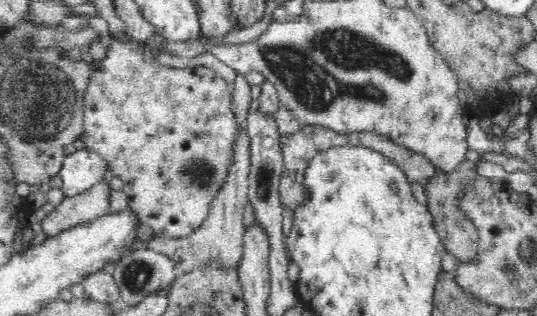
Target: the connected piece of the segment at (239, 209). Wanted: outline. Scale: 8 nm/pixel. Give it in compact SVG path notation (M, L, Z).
M236 72L236 80L234 81L234 91L232 93L233 114L237 126L237 139L234 141L234 149L232 149L232 163L228 167L228 175L224 179L224 183L218 189L216 197L210 203L208 215L202 221L202 225L180 238L167 238L166 236L155 236L148 242L144 243L138 239L133 249L146 248L158 253L167 255L173 262L178 272L188 272L192 269L200 268L209 262L217 266L231 265L238 267L240 259L242 259L242 245L245 236L245 227L243 217L245 216L245 205L248 203L247 191L249 189L249 173L251 170L250 144L248 136L246 119L248 119L248 111L250 111L250 103L252 103L252 91L245 75Z

